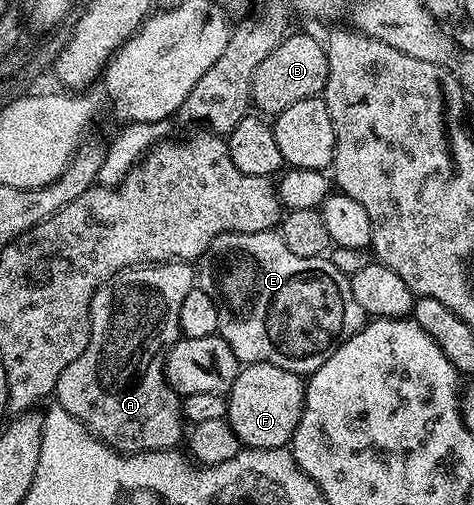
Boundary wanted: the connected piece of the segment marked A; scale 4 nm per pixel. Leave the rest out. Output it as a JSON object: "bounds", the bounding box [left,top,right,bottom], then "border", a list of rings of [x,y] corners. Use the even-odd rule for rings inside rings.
{"bounds":[54,260,195,454],"border":[[[175,260],[121,270],[94,294],[90,305],[90,333],[86,336],[88,348],[60,372],[54,394],[57,405],[80,419],[101,442],[114,450],[143,454],[149,450],[172,450],[181,438],[183,441],[182,398],[166,382],[166,353],[181,335],[180,308],[184,296],[195,286],[195,267]]]}

